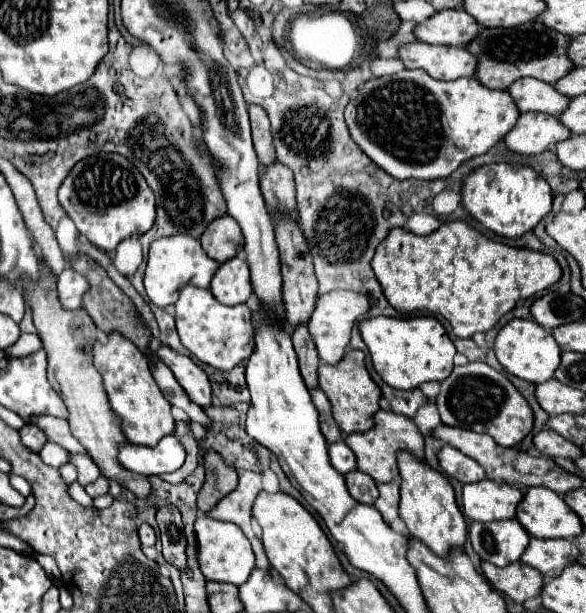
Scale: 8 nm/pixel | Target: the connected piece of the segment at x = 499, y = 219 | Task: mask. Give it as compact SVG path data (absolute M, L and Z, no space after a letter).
M491 163L475 169L465 177L461 203L485 229L503 237L521 237L531 231L549 211L553 203L549 183L531 167L513 169L507 163Z

